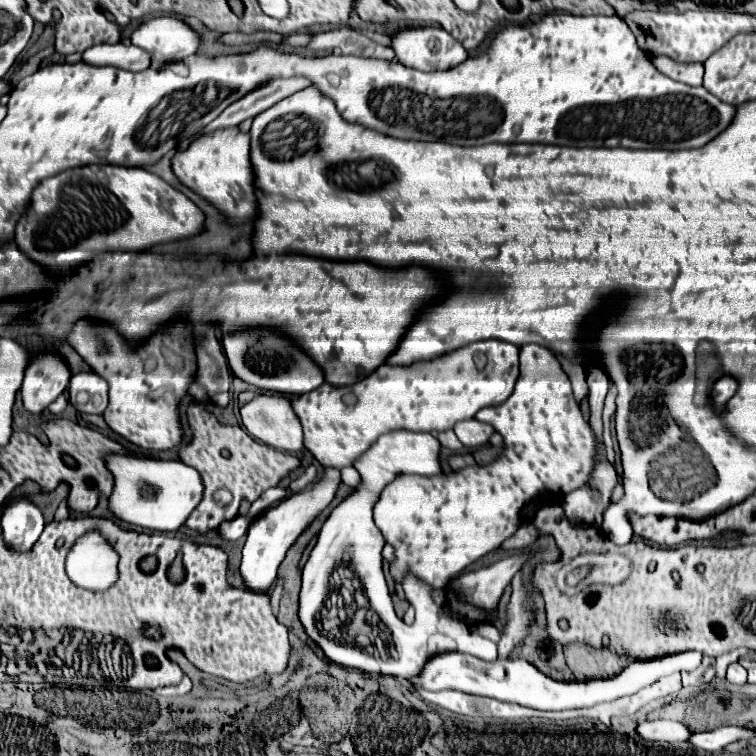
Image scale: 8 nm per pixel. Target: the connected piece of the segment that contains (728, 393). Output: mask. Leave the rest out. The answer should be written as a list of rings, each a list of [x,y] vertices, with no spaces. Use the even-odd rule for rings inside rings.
[[[720,377],[714,387],[712,387],[712,401],[718,409],[722,409],[726,405],[726,401],[736,393],[736,379],[734,377]]]

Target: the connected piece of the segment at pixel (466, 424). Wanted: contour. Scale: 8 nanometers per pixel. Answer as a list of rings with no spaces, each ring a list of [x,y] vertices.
[[[472,418],[456,423],[453,431],[460,437],[460,441],[462,441],[464,447],[476,449],[476,447],[486,445],[489,442],[490,435],[494,433],[494,427]]]

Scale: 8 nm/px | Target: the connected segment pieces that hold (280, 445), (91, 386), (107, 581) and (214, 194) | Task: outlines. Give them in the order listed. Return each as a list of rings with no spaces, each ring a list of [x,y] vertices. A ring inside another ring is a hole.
[[[258,395],[240,409],[240,417],[248,433],[262,443],[288,453],[302,451],[302,427],[288,397]]]
[[[92,371],[76,373],[72,377],[72,405],[80,413],[102,415],[108,405],[108,383]]]
[[[78,539],[76,545],[70,549],[68,559],[66,559],[66,573],[76,585],[86,587],[90,591],[104,591],[116,583],[118,557],[112,553],[112,549],[108,545],[106,545],[106,549],[102,549],[102,551],[100,549],[102,549],[100,539]]]
[[[240,127],[216,129],[212,135],[196,137],[188,149],[176,151],[172,157],[172,171],[184,187],[192,189],[196,195],[204,197],[212,207],[216,207],[226,217],[228,225],[242,225],[256,215],[250,135],[242,133]]]

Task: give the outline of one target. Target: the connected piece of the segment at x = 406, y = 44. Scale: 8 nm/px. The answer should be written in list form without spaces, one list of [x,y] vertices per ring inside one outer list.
[[[442,27],[404,29],[392,37],[392,49],[400,63],[420,71],[456,67],[468,57],[468,51]]]

